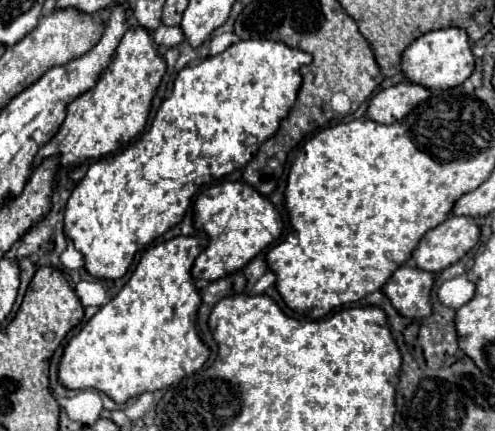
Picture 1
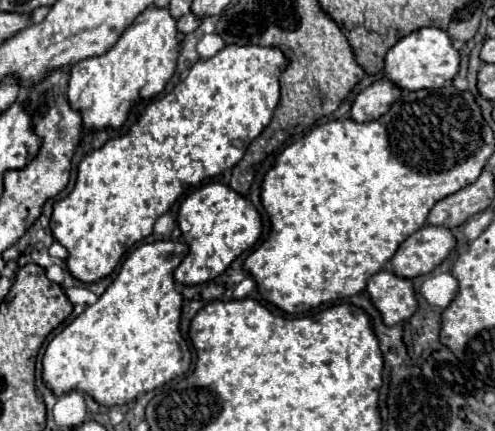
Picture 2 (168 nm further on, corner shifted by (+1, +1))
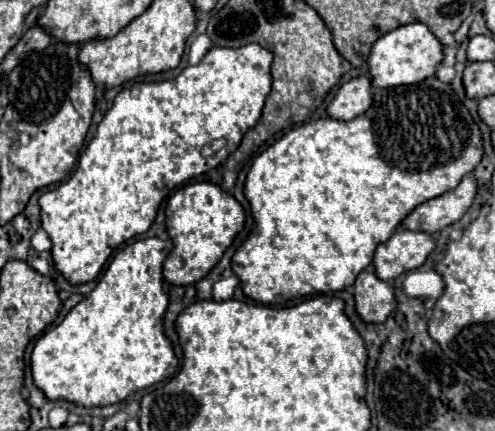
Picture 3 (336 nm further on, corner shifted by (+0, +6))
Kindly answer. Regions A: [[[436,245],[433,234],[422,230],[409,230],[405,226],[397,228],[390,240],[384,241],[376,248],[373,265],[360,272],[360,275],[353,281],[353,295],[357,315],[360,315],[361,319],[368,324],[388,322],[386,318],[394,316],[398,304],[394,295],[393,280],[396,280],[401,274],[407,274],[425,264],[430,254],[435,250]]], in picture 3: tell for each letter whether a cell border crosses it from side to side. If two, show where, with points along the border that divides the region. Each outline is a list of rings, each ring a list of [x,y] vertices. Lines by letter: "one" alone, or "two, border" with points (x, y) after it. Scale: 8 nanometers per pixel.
A: two, border (371, 266), (380, 278), (391, 282)

